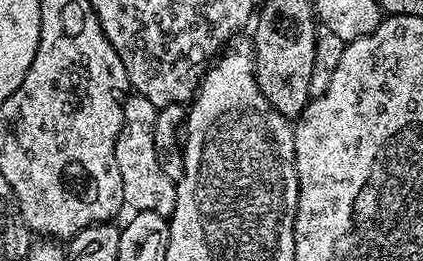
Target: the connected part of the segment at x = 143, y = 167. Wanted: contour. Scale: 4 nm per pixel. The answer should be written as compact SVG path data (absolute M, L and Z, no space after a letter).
M136 95L126 96L125 106L123 107L123 127L121 128L121 134L116 137L115 159L119 162L119 175L123 175L125 205L136 212L155 212L156 215L168 218L175 211L177 186L174 181L167 179L167 175L163 172L163 167L159 167L159 159L155 155L153 132L155 131L157 111L158 109L155 107L155 103L151 103L151 99L143 99Z

